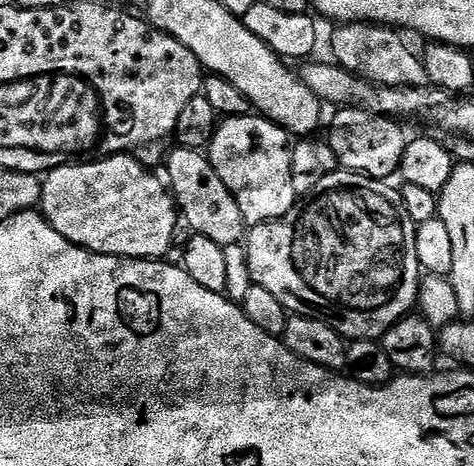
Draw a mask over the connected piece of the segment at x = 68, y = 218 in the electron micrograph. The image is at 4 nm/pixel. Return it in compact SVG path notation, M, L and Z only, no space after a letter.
M113 154L110 158L98 158L75 162L48 171L44 175L40 213L67 240L82 246L93 254L110 254L116 258L148 258L161 260L173 246L173 237L179 226L179 211L172 193L164 181L156 178L154 171L135 160L129 154Z

